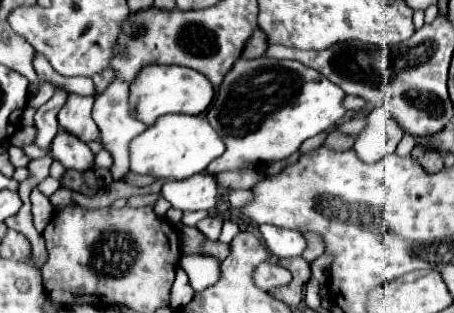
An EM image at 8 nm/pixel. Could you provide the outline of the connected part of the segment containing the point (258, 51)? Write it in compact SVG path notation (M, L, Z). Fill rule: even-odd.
M257 27L253 31L253 37L245 43L245 49L243 49L241 57L245 57L245 59L261 57L265 53L265 49L267 49L267 35L265 35L265 31L261 27Z

